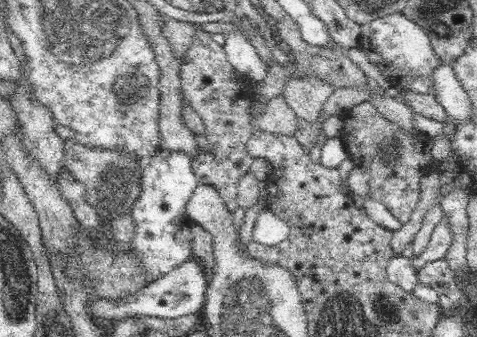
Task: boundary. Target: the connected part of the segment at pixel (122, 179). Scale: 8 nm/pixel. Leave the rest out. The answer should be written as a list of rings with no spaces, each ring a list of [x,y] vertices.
[[[74,138],[63,141],[64,168],[69,170],[77,181],[85,185],[87,202],[97,210],[102,221],[121,221],[124,213],[131,209],[141,187],[142,168],[139,160],[117,148],[94,148],[83,145]]]

